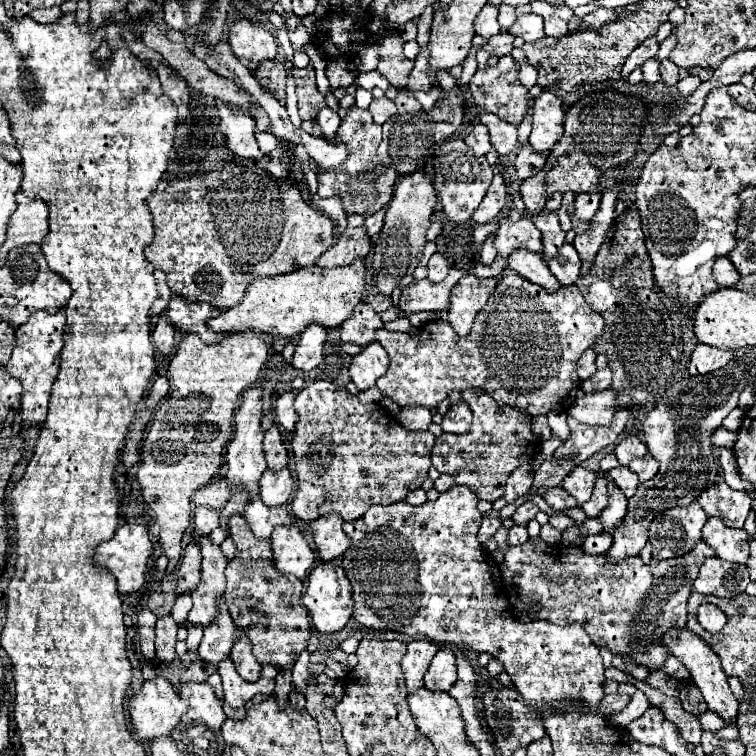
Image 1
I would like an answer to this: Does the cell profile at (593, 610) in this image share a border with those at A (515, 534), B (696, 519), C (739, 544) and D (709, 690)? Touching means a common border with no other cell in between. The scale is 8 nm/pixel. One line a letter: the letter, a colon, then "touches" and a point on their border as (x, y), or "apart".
A: touches (513, 545)
B: touches (678, 555)
C: touches (709, 545)
D: touches (666, 634)

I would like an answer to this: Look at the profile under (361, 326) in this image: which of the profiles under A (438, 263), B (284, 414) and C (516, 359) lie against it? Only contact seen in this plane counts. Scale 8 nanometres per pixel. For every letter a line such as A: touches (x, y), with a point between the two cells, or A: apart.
A: apart
B: apart
C: touches (374, 332)

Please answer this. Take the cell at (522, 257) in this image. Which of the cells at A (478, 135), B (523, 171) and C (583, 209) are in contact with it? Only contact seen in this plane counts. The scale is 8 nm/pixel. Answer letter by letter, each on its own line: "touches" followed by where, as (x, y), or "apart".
A: apart
B: apart
C: apart

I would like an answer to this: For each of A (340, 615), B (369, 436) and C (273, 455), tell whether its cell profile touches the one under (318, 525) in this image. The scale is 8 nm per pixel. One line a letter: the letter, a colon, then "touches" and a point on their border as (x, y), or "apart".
A: touches (330, 559)
B: touches (328, 513)
C: apart

